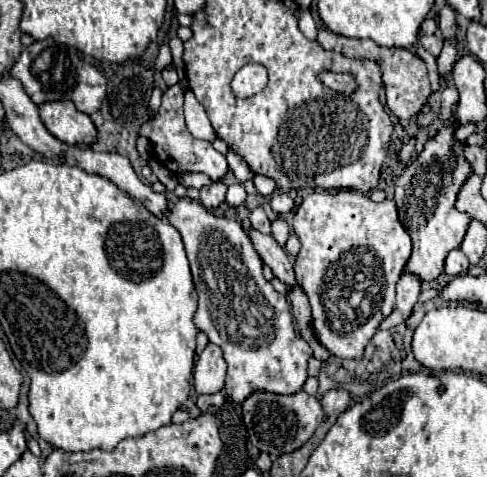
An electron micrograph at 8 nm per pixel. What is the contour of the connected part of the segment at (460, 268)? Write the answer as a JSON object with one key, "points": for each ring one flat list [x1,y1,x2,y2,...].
{"points":[[461,248,451,250,447,260,445,260,445,274,449,274,449,276,467,274,467,268,469,268,469,258,465,258]]}

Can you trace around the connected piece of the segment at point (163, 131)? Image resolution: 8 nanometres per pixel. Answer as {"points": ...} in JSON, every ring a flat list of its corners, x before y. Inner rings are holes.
{"points":[[187,82,183,84,175,84,171,86,165,94,163,94,163,102,161,102,161,110,159,114,151,120,145,122,139,128,141,136,147,136,151,140,153,146,153,154,155,158,173,174,185,174,185,172,203,172,207,174,211,180,221,180,225,176,227,168,227,160,223,154,219,154,211,142,193,138,193,134,189,134,183,114,181,114,181,102,183,102,183,86,187,86]]}

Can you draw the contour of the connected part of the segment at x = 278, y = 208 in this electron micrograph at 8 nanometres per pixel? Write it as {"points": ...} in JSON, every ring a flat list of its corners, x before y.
{"points":[[275,192,271,196,271,208,273,208,273,212,277,212,281,216,287,216,289,212,293,212,295,202,287,192]]}

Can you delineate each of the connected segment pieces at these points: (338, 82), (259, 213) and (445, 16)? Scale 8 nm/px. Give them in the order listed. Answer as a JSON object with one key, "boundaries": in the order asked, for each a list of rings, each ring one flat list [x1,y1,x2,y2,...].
{"boundaries":[[[323,72,319,78,321,78,321,82,323,82,325,86,329,86,331,90,343,92,343,94,351,94,351,92,355,92,355,88,357,88,357,84,355,84,355,80,353,80,351,74]],[[259,206,251,212,249,220,251,220,253,228,257,228,259,232,263,232,263,234,271,234,271,222,269,222,269,218,265,216,265,212,263,212]],[[445,4,439,12,439,30,443,34,443,38,453,38,455,36,455,30,457,30,457,14,455,10]]]}

